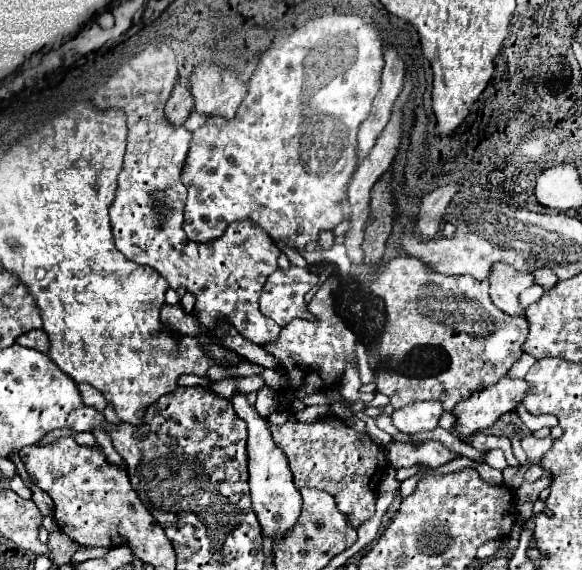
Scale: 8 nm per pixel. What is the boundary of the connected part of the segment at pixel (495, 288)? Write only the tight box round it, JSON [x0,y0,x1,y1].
[490,262,534,316]

